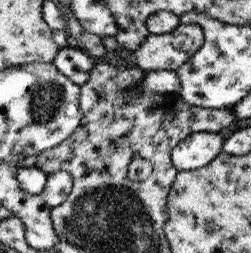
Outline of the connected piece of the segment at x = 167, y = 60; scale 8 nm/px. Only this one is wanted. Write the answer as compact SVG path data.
M180 24L166 34L147 34L147 37L134 50L124 51L119 48L113 53L109 52L103 62L109 65L124 65L124 63L130 65L130 60L132 60L132 64L139 67L141 71L162 69L174 71L201 47L203 40L204 37L199 26L196 24Z

